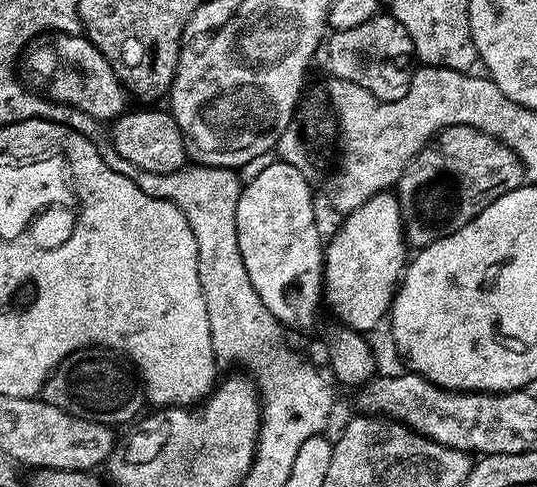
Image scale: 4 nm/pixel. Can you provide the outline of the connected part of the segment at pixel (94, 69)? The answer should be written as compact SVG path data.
M70 33L42 36L26 47L20 58L20 70L25 81L51 102L80 108L80 112L88 112L88 116L93 118L113 120L120 117L128 109L126 87L116 76L112 64L108 64L108 60L92 45L89 38L81 33Z

